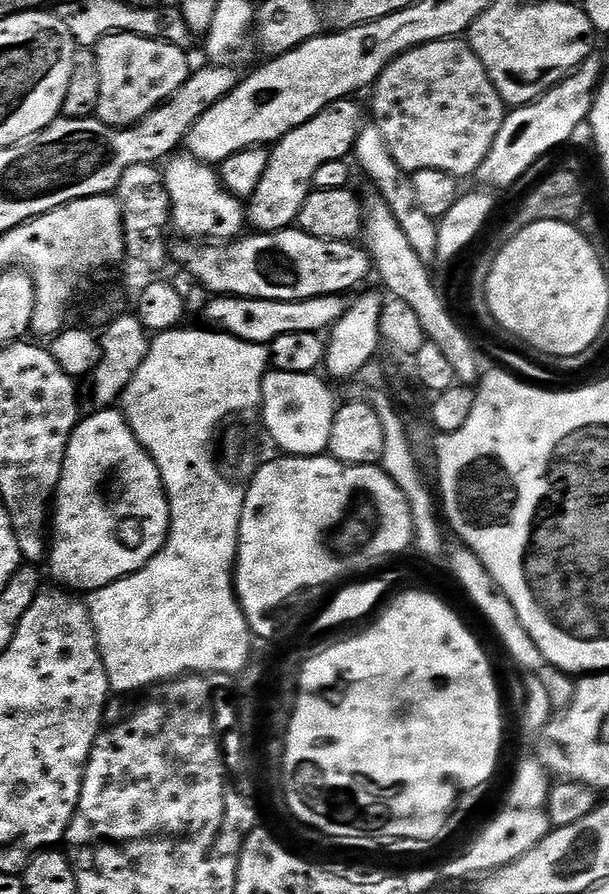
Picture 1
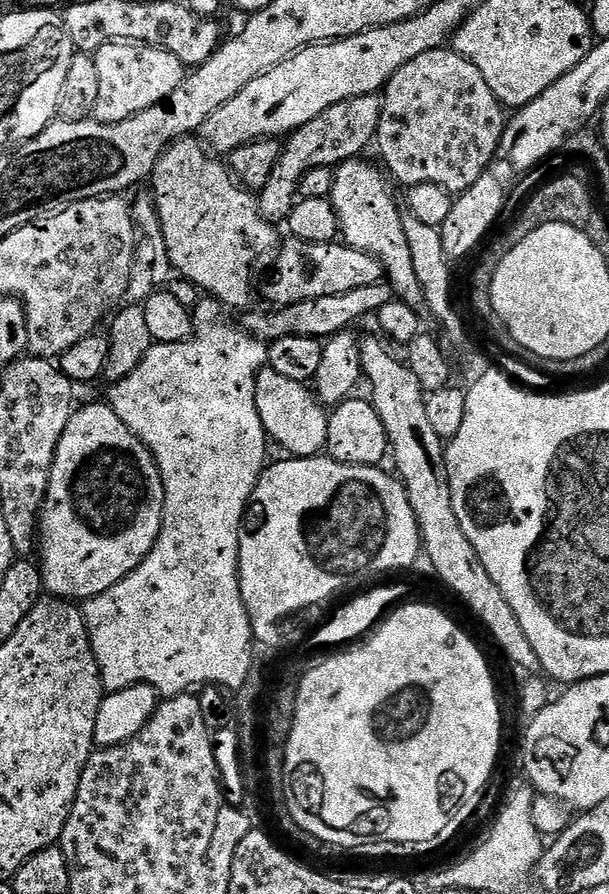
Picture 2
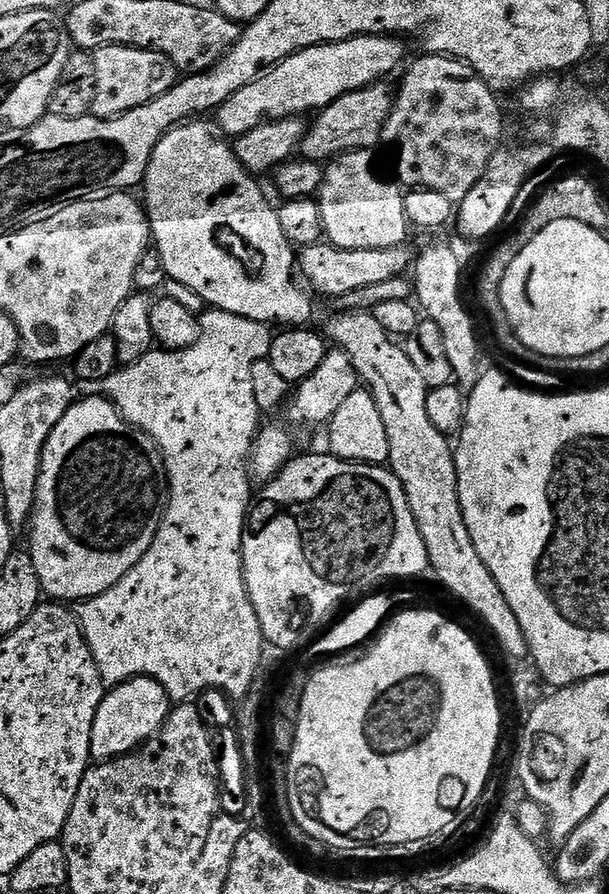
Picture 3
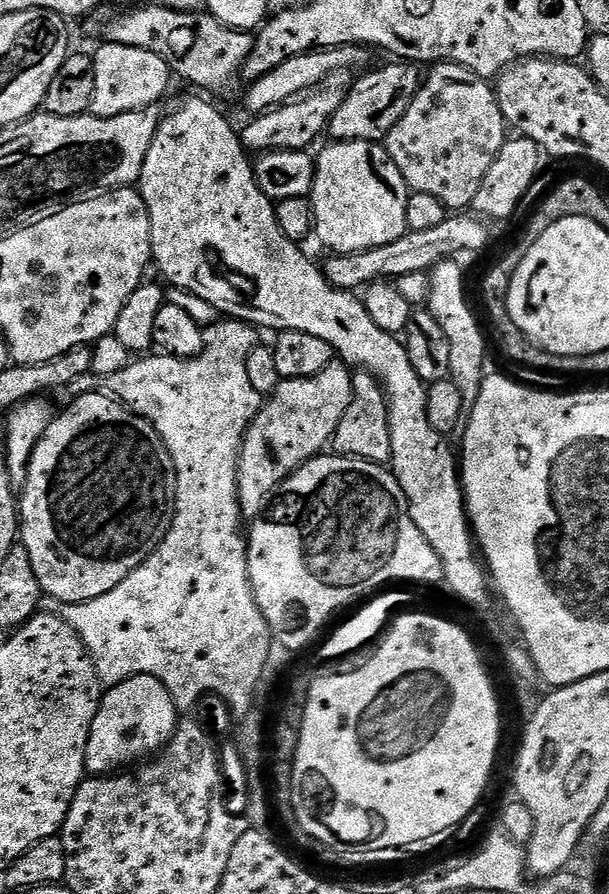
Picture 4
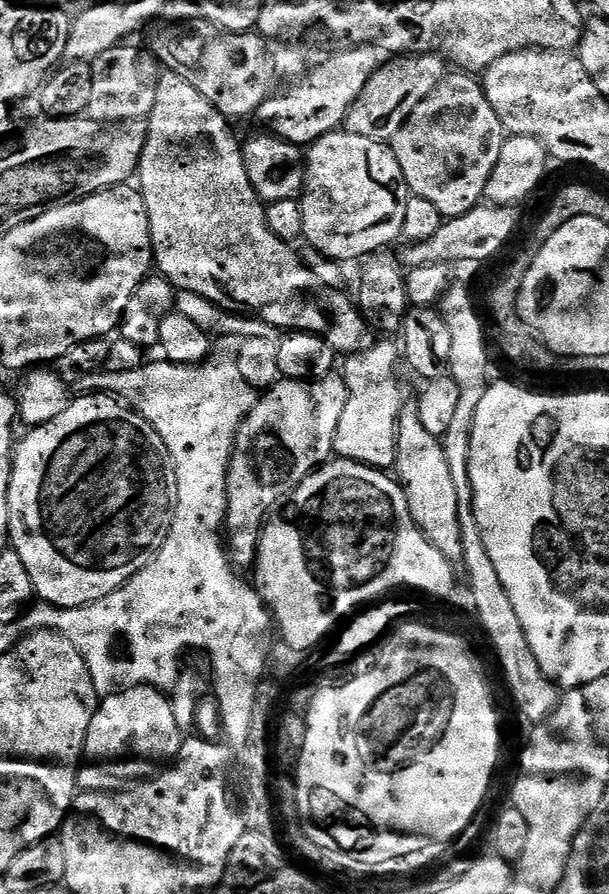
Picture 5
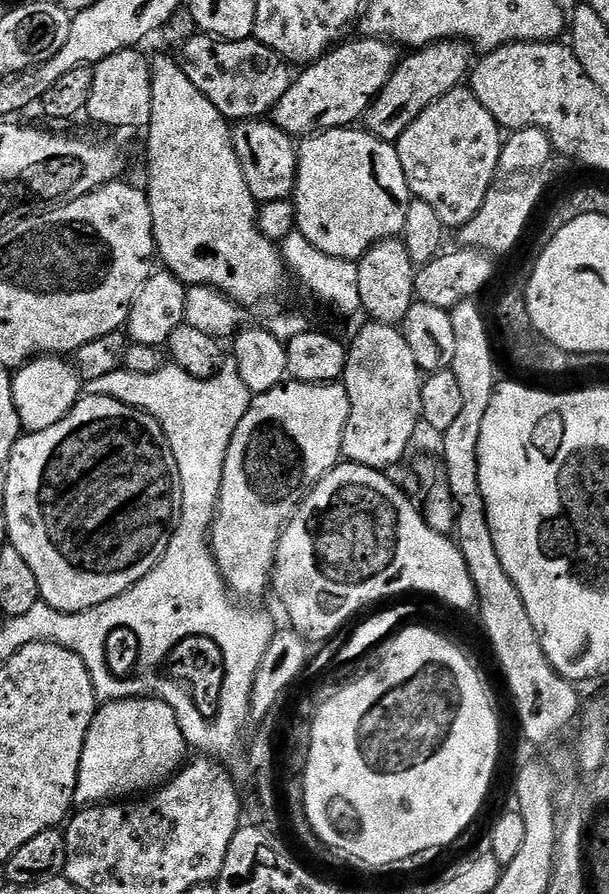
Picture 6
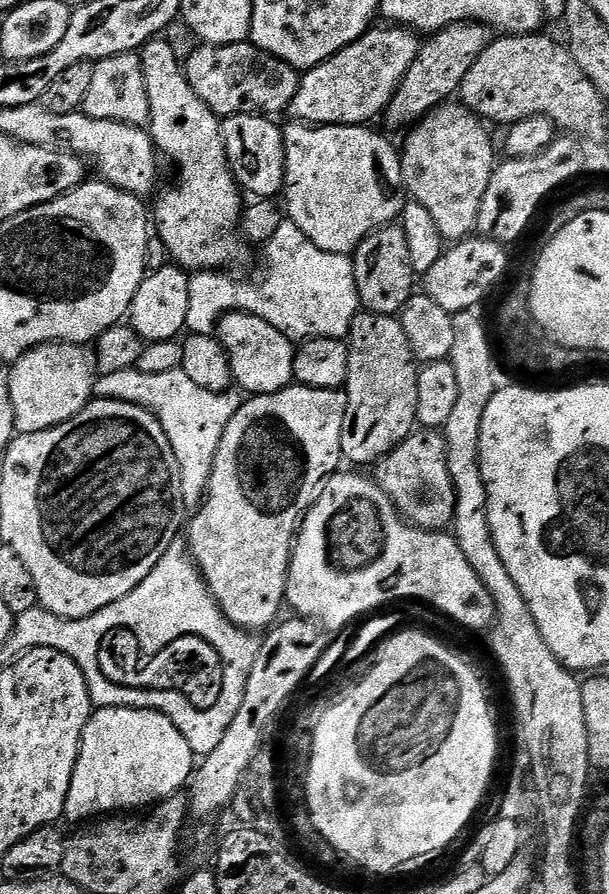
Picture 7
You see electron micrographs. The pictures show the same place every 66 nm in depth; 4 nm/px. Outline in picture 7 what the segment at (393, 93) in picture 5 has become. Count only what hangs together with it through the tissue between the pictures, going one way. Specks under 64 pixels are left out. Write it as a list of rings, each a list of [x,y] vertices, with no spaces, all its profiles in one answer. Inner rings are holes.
[[[451,24],[440,32],[429,35],[420,45],[420,57],[410,66],[406,78],[398,86],[394,98],[384,111],[382,123],[388,128],[411,129],[429,112],[449,103],[459,93],[462,78],[470,66],[482,58],[482,50],[490,43],[490,30],[484,24]]]

